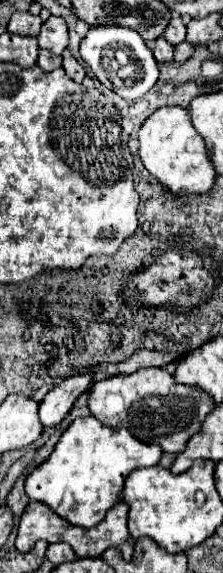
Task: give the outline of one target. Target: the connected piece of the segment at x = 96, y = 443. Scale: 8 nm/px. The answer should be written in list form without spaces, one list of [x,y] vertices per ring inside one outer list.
[[[82,417],[62,433],[50,457],[26,475],[24,489],[30,501],[48,505],[72,525],[90,529],[98,525],[106,511],[120,501],[126,477],[138,467],[158,465],[162,449],[142,443],[126,429],[112,429],[98,419]]]

